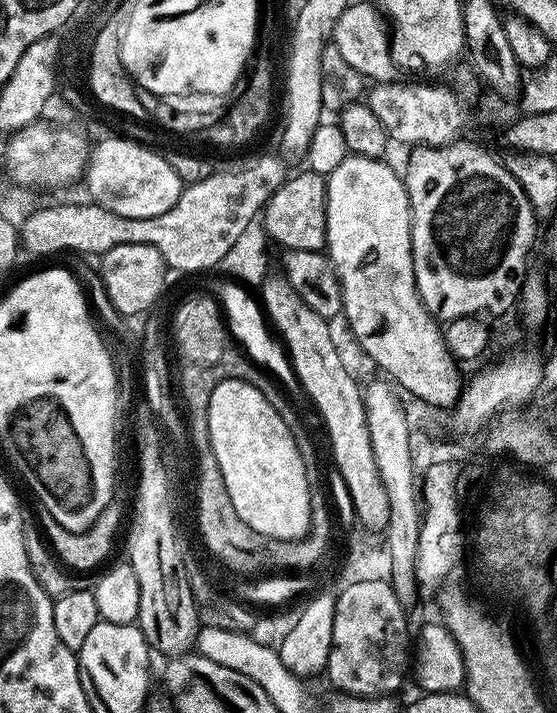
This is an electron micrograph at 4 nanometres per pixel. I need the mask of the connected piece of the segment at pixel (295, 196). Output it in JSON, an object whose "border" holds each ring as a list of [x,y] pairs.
{"border":[[[303,170],[304,172],[296,175],[294,178],[289,177],[274,195],[268,200],[262,210],[264,231],[267,237],[274,243],[278,242],[284,246],[283,249],[292,251],[310,250],[311,252],[321,251],[327,240],[325,238],[325,202],[327,200],[327,181],[325,177],[318,172]]]}

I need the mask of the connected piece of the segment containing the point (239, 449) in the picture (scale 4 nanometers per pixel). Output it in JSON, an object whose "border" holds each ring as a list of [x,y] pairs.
{"border":[[[223,380],[214,394],[210,394],[208,433],[212,453],[222,470],[226,490],[230,490],[230,502],[234,502],[238,518],[263,536],[301,540],[312,527],[313,485],[308,484],[310,470],[304,464],[304,455],[298,450],[294,434],[290,434],[290,426],[282,422],[282,414],[278,414],[278,410],[266,402],[264,395],[245,380]]]}

